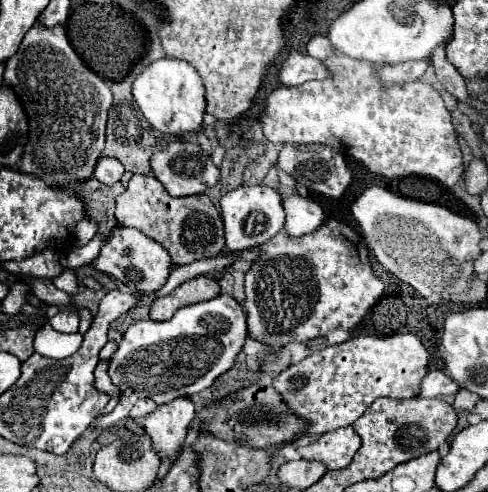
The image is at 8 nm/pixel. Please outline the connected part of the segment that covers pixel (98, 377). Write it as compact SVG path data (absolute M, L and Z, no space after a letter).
M100 361L98 367L94 369L94 385L98 391L108 393L108 395L116 395L116 387L112 385L110 377L108 377L108 361Z

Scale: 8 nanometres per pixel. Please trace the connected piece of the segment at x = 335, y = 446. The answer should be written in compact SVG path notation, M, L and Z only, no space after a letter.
M342 427L320 435L312 443L298 449L302 459L320 461L328 469L344 469L350 465L354 453L360 449L362 441L352 427Z

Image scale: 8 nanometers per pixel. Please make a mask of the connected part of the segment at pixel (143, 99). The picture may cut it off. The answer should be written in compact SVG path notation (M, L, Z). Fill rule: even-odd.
M170 57L154 61L134 81L132 93L142 115L156 131L170 135L186 135L186 133L202 131L202 119L206 111L206 99L204 99L206 91L200 75L186 61L178 61Z

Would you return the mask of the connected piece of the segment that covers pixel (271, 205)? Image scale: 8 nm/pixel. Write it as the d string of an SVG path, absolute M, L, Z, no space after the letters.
M242 185L220 199L222 221L224 221L224 253L240 253L270 241L284 227L284 207L282 197L276 189L266 185Z

